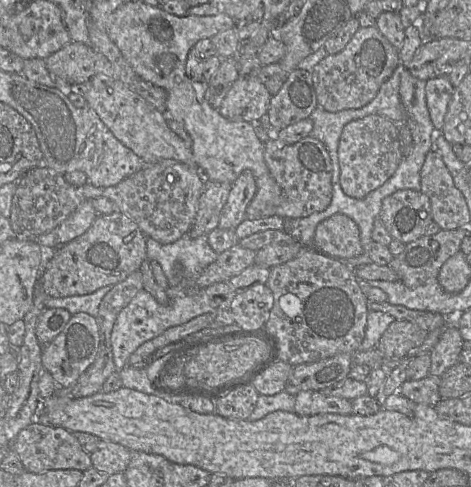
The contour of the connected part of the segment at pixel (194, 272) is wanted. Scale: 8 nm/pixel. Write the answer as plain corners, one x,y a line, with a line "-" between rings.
188,233
172,244
161,244
146,236
147,258
161,266
170,287
188,294
196,292
202,272
218,255
208,244
208,236
190,238

